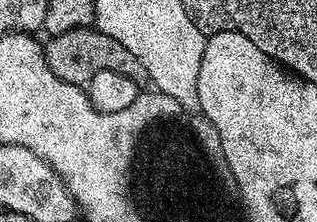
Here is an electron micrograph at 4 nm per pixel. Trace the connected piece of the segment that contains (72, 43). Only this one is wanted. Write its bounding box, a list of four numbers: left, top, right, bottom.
[42,26,146,86]

